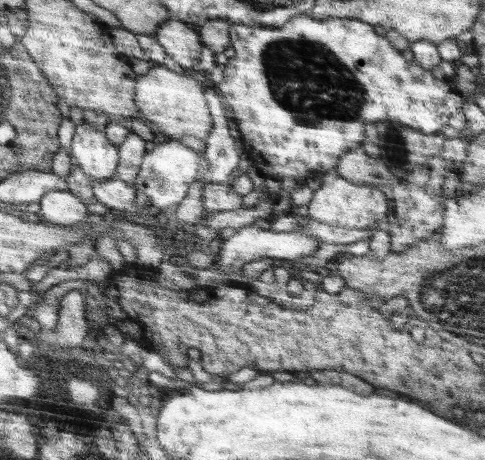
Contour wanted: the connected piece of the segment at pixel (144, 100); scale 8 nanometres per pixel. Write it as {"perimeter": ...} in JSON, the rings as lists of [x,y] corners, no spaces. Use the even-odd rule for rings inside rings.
{"perimeter":[[[153,65],[145,75],[137,77],[136,104],[141,119],[155,123],[160,133],[171,140],[180,140],[183,135],[193,135],[205,141],[213,127],[213,118],[205,100],[204,89],[211,84],[207,78],[195,77],[189,73],[179,74],[165,65]]]}

